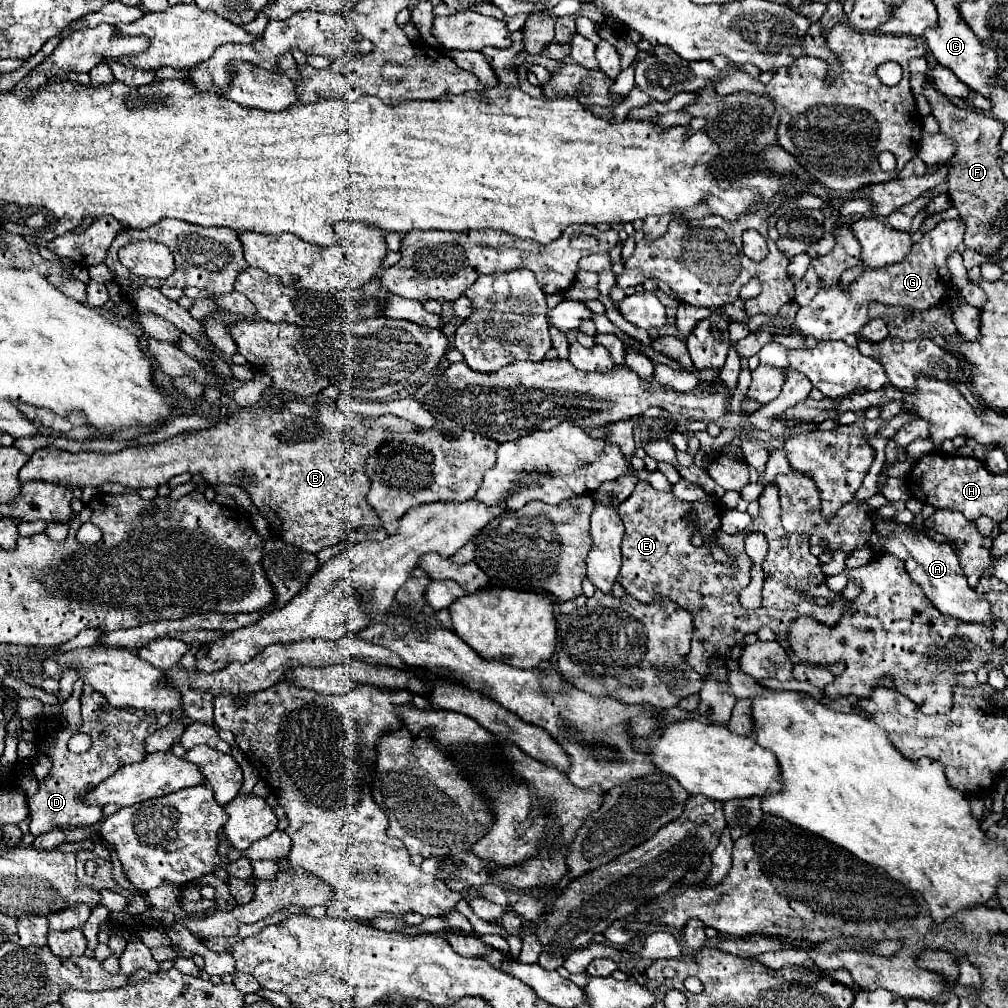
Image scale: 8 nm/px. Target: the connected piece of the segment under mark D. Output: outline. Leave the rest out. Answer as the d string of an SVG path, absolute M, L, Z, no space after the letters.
M90 685L84 687L84 700L81 705L81 714L84 717L84 733L88 733L92 737L92 747L82 753L76 755L68 749L68 739L72 737L72 729L64 723L52 725L44 723L42 729L42 737L44 743L48 745L46 757L52 761L52 769L46 775L46 779L40 781L38 791L34 795L26 797L26 805L30 811L30 833L34 837L58 829L58 827L92 827L94 823L98 823L102 819L102 809L100 807L86 807L80 803L80 797L90 791L92 787L96 787L100 781L108 779L110 775L114 775L118 771L118 767L126 765L126 763L136 763L144 759L144 739L154 733L158 727L164 727L172 721L170 713L162 713L156 717L154 723L142 721L138 725L130 725L130 723L122 723L118 721L116 713L118 709L108 705L108 701L104 701L104 695L96 693Z

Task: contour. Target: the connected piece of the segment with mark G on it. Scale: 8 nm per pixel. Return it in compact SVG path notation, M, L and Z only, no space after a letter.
M960 219L940 221L930 233L922 237L920 243L914 243L910 255L898 263L884 269L864 267L864 275L850 285L850 291L844 293L840 287L820 291L808 307L800 307L796 315L796 327L806 335L812 335L816 341L838 341L850 333L858 333L867 323L866 305L870 301L880 301L884 305L900 305L912 311L926 311L944 301L946 289L952 287L952 275L946 265L948 257L958 249L964 235L964 223Z

